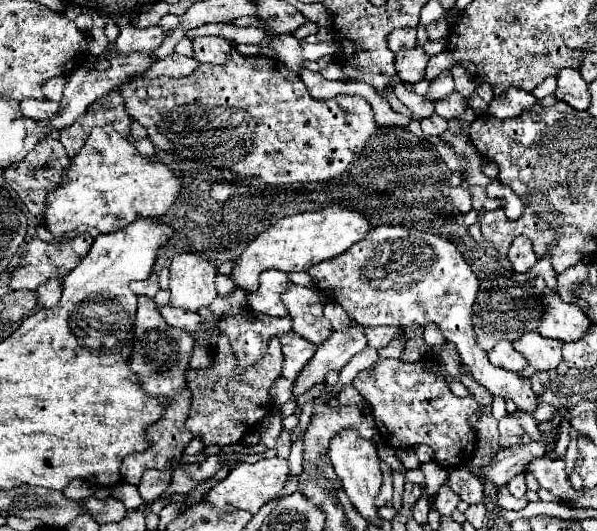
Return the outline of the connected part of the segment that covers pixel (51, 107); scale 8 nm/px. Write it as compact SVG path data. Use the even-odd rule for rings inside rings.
M33 98L21 100L21 112L29 118L35 118L35 120L47 120L47 118L51 118L51 114L55 114L55 110L59 110L57 102L33 100Z

